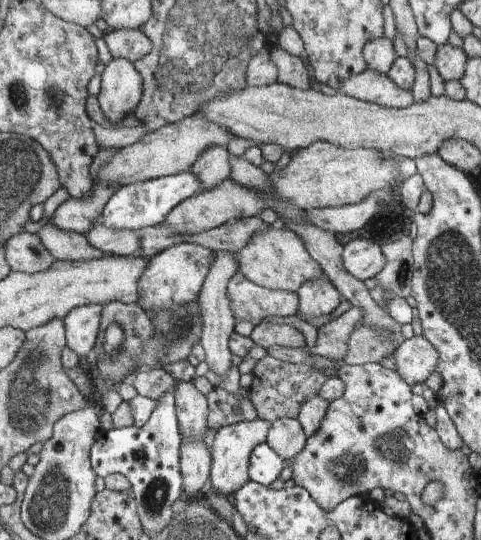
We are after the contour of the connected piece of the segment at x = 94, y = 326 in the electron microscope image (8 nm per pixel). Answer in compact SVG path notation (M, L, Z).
M102 305L79 306L63 319L67 324L68 349L79 357L88 357L95 347L102 309Z

